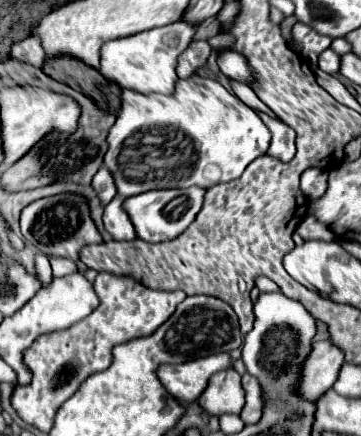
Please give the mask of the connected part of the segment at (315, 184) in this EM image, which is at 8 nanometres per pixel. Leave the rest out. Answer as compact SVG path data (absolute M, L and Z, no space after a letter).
M309 168L307 172L303 172L301 176L301 190L307 198L317 200L327 192L327 176L323 174L323 170L319 168Z

